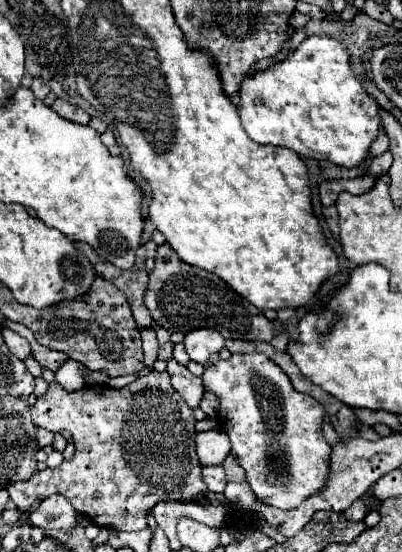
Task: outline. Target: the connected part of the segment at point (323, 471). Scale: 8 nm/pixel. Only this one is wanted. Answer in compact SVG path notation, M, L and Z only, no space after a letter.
M231 354L227 360L209 364L203 372L203 388L219 398L219 426L233 444L233 454L247 472L251 490L265 502L281 510L299 506L305 498L323 488L329 474L331 446L323 436L325 406L315 398L293 390L287 374L265 354Z

